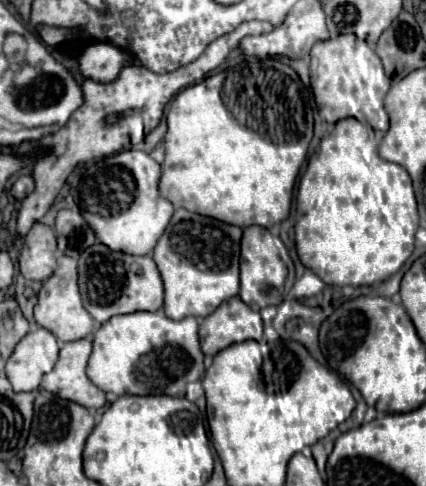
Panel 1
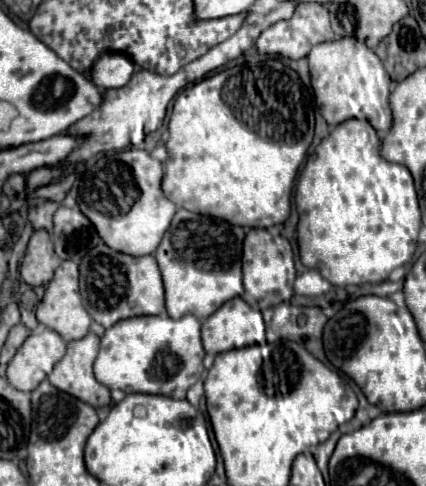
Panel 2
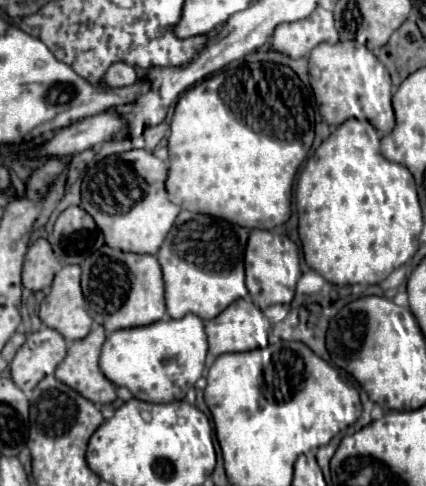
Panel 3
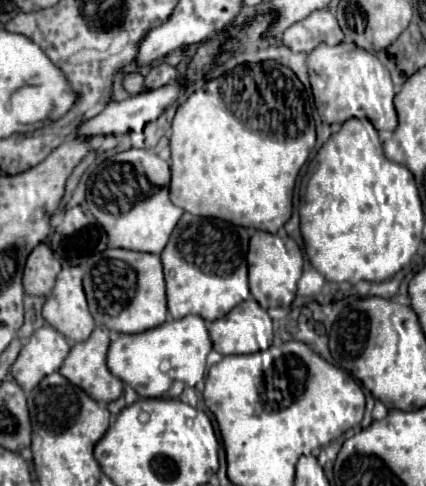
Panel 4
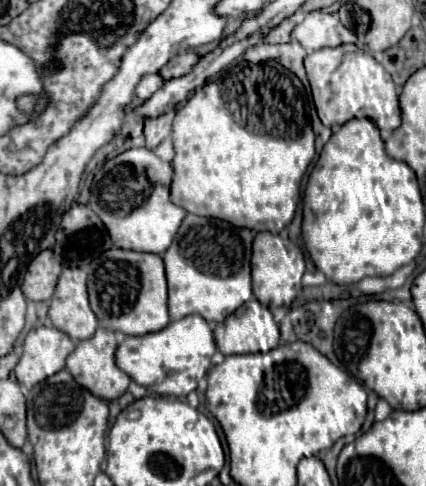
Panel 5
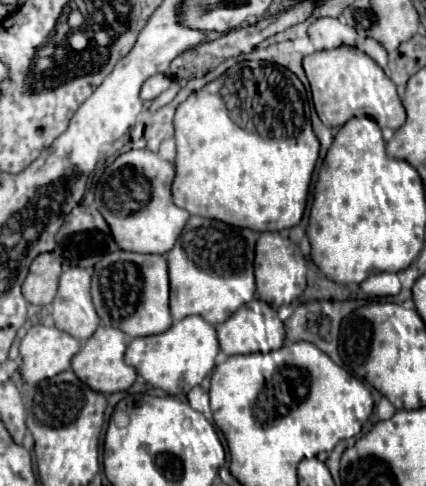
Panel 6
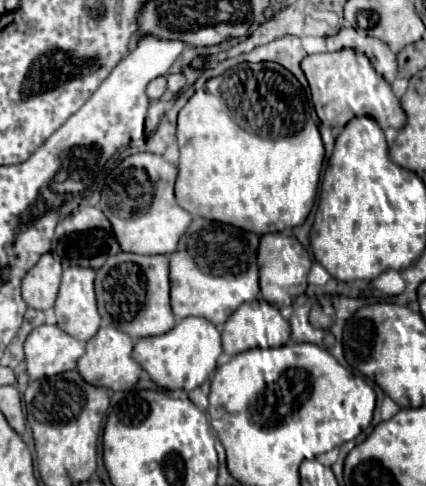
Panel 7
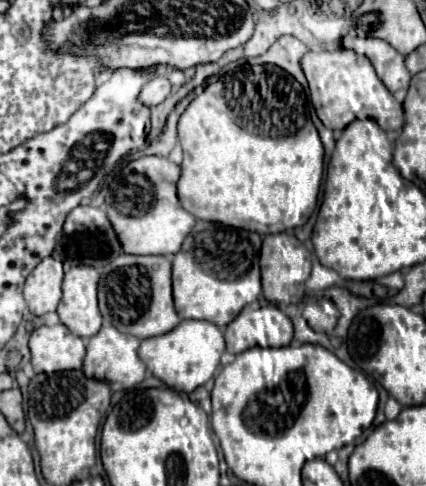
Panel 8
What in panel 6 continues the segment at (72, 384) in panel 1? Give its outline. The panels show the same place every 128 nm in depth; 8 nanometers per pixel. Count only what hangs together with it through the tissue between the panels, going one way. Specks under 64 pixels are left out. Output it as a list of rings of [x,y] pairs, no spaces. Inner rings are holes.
[[[100,326],[80,348],[80,352],[72,358],[72,370],[76,376],[88,384],[92,390],[102,392],[102,394],[112,394],[112,392],[122,392],[128,390],[134,380],[136,380],[136,370],[124,362],[124,352],[128,346],[128,338],[124,332],[118,328],[108,328]]]

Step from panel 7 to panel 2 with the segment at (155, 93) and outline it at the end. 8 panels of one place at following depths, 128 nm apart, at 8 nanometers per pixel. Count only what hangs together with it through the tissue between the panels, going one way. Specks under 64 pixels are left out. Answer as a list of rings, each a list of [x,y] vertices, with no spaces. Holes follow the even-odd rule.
[[[108,52],[92,68],[92,80],[98,88],[122,88],[134,74],[134,64],[124,54]]]

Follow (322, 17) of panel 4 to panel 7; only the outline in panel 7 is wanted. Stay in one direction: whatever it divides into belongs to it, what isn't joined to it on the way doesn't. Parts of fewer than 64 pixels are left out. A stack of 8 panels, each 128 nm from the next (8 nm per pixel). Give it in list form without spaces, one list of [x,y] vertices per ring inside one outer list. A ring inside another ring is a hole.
[[[342,28],[336,36],[326,38],[328,52],[336,52],[336,50],[342,50],[342,48],[354,48],[356,38],[358,38],[358,32],[354,28]]]

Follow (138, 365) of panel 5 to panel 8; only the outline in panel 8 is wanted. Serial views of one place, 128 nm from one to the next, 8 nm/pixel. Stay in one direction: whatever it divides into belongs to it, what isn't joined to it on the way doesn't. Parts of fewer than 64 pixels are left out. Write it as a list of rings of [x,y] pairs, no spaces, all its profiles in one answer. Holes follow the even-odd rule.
[[[182,320],[174,330],[166,332],[164,336],[142,340],[138,356],[146,364],[146,368],[166,386],[178,392],[194,392],[216,374],[224,350],[224,334],[216,324],[206,320]]]

